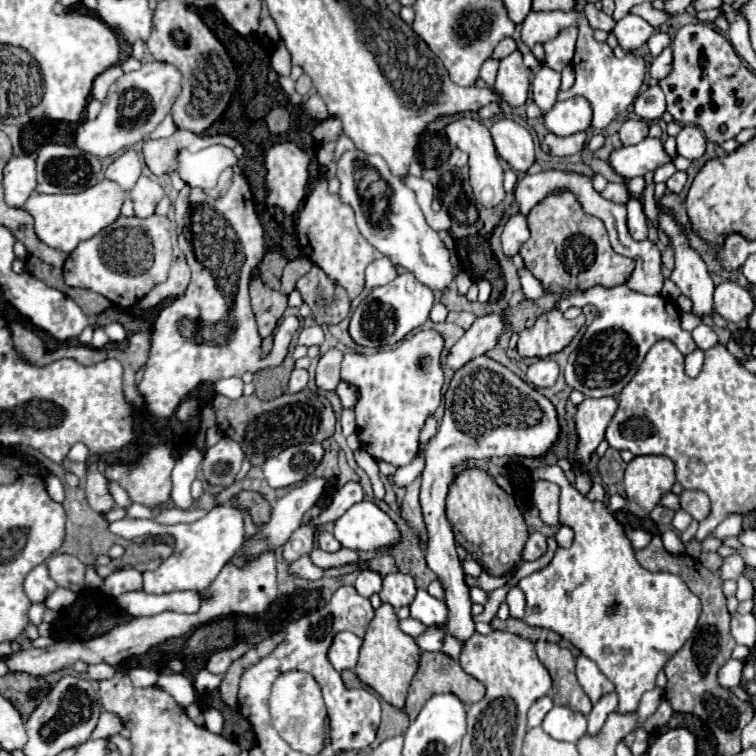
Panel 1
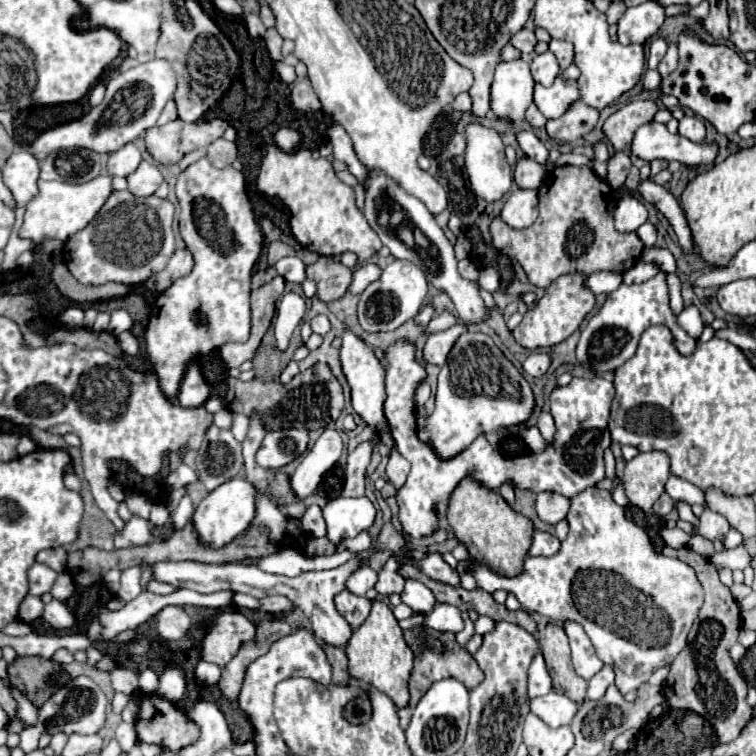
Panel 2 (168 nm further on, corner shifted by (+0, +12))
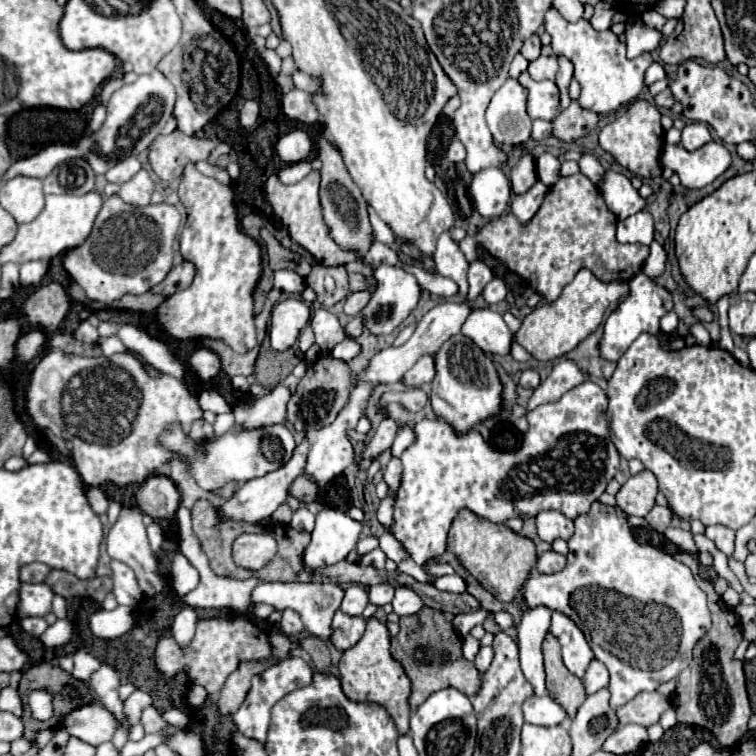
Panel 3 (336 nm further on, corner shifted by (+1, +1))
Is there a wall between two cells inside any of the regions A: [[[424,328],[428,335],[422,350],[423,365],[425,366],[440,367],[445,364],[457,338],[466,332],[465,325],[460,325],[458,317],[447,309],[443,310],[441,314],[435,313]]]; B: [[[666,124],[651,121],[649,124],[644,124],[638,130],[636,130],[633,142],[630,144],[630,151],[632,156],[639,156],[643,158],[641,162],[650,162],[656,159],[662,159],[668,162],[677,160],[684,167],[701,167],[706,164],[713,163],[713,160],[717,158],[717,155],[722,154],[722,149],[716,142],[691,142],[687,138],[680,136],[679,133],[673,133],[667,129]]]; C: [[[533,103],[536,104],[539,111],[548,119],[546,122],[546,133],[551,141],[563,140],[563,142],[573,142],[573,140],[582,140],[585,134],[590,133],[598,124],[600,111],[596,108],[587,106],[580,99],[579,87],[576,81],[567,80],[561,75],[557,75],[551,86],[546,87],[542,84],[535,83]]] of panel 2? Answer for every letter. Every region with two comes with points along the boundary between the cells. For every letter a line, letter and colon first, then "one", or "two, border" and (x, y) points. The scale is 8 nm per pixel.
A: two, border (458, 324), (455, 323), (451, 327), (428, 335)
B: one
C: two, border (580, 99), (577, 99), (560, 116), (548, 119)

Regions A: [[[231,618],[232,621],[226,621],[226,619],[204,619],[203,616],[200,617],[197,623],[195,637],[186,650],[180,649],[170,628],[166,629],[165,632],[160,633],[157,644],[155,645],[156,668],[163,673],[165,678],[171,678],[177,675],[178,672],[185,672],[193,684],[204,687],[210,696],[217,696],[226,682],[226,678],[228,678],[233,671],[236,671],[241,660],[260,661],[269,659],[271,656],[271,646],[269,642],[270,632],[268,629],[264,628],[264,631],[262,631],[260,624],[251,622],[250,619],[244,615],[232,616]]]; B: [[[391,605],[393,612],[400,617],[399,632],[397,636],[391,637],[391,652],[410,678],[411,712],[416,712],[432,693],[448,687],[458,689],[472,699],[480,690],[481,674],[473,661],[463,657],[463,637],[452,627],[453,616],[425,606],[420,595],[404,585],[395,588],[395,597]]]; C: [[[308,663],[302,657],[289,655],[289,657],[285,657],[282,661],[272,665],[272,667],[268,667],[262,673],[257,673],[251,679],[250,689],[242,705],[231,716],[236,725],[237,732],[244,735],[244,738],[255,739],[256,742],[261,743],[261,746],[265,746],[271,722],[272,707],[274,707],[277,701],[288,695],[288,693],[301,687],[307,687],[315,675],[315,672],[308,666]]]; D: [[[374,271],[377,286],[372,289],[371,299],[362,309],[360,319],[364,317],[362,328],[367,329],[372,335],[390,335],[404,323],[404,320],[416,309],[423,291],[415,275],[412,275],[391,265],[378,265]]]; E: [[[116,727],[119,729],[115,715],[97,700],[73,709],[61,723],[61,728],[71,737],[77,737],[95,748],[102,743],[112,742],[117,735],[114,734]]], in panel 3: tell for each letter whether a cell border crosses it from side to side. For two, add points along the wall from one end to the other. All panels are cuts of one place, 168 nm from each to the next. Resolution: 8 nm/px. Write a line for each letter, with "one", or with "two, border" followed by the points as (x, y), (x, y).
A: one
B: two, border (425, 606), (416, 614), (400, 617)
C: one
D: one
E: one

